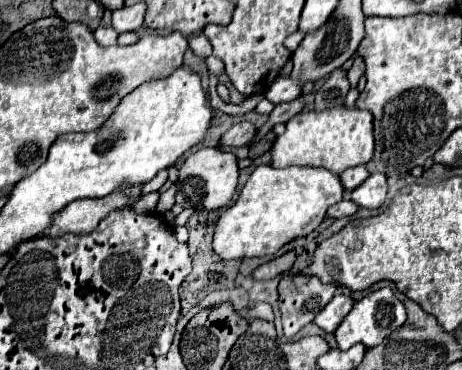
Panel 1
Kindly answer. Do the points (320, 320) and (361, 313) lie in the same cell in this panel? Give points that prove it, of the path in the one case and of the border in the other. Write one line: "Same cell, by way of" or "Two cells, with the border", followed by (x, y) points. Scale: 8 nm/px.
Two cells, with the border (334, 334), (342, 320), (346, 318), (354, 307), (355, 302)

